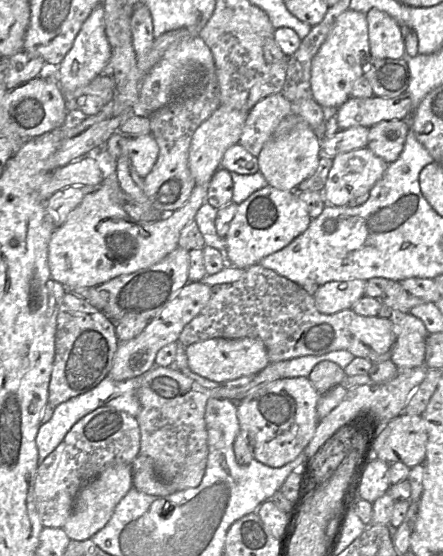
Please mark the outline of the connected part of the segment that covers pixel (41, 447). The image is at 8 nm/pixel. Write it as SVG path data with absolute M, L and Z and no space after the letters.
M100 390L73 397L55 407L51 419L40 425L35 437L38 464L62 442L78 420L106 403L106 396L97 398Z

